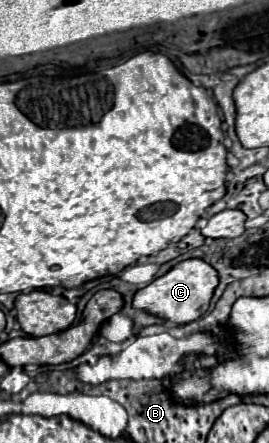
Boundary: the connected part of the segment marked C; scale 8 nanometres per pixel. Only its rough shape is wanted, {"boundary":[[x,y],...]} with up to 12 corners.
{"boundary":[[184,259],[134,293],[174,325],[208,311],[218,273]]}

